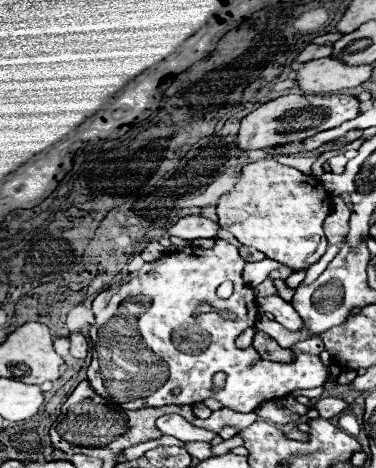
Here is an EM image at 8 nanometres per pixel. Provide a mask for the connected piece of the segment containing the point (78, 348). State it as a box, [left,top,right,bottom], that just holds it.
[70,332,88,360]

